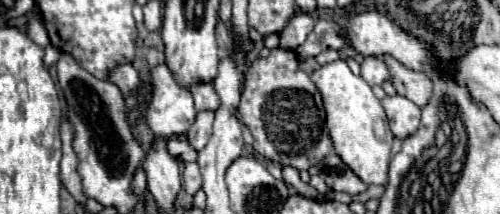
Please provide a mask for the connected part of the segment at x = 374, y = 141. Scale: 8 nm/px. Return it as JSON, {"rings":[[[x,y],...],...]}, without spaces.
{"rings":[[[342,59],[322,65],[310,77],[322,95],[322,103],[326,109],[326,127],[330,131],[336,155],[340,155],[340,159],[348,167],[352,167],[352,171],[364,183],[384,185],[388,177],[388,163],[392,157],[390,147],[392,147],[394,135],[388,127],[384,107],[372,93],[370,85],[362,77],[356,77],[350,71],[348,63]]]}

